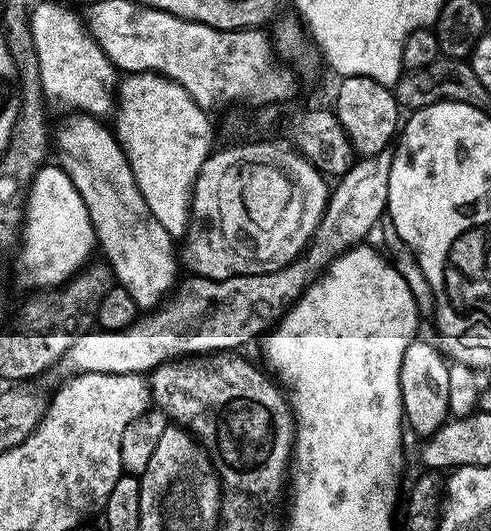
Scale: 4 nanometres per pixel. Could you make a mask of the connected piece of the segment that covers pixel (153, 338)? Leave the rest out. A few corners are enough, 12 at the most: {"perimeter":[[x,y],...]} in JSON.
{"perimeter":[[392,151],[332,185],[312,240],[267,274],[182,279],[55,369],[149,374],[264,337],[383,220]]}

